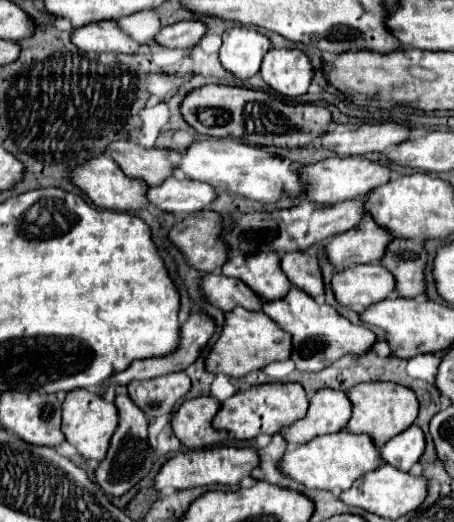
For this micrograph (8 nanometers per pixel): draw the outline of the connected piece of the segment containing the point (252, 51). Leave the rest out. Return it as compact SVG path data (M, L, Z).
M232 26L222 34L220 62L238 78L250 78L260 72L264 54L270 50L272 42L268 36L256 28Z

